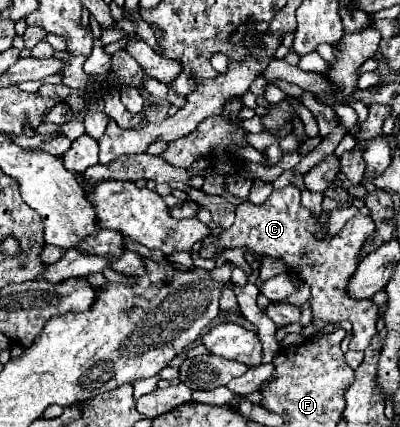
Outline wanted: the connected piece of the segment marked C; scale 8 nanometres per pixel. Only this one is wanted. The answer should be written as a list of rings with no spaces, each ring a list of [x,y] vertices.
[[[294,184],[274,190],[270,198],[256,206],[252,202],[244,202],[236,208],[236,220],[234,224],[224,230],[212,244],[200,248],[200,258],[216,258],[220,250],[226,248],[250,248],[258,256],[270,256],[278,258],[286,264],[290,274],[296,274],[302,282],[310,286],[310,308],[312,308],[312,324],[318,328],[324,328],[328,322],[340,322],[348,320],[352,322],[352,340],[350,350],[366,350],[370,346],[370,340],[378,334],[376,320],[380,314],[380,306],[372,300],[354,300],[348,296],[346,288],[350,278],[354,276],[362,246],[374,238],[376,224],[370,216],[362,216],[360,212],[354,214],[346,226],[336,234],[324,234],[324,238],[318,238],[320,232],[320,220],[302,206],[300,202],[300,188]]]

